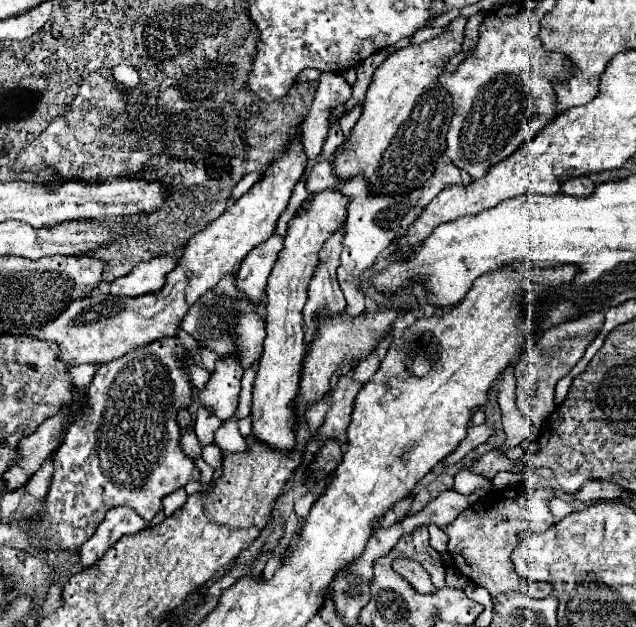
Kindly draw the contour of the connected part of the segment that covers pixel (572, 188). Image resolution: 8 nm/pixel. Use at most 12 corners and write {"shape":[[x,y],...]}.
{"shape":[[586,176],[562,184],[562,192],[574,198],[586,198],[596,184]]}

